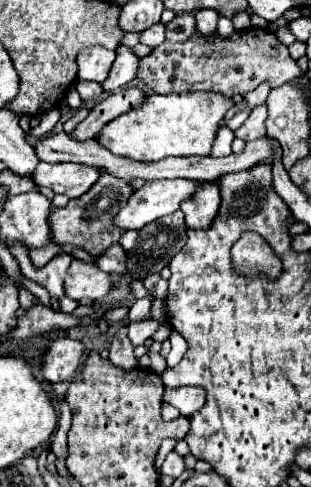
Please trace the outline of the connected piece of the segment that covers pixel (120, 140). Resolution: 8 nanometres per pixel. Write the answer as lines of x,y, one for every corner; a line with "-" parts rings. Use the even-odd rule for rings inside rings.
213,92
183,94
149,94
143,102
113,118
97,136
97,142
117,156
133,160
161,160
169,156
207,156
223,122
225,112
233,108
233,100

